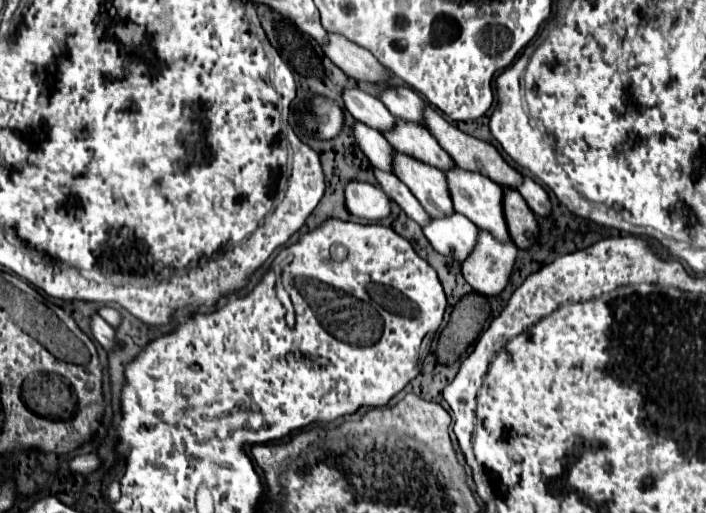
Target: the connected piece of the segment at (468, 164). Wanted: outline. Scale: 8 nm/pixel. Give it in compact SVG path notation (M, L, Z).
M426 105L424 117L426 117L426 127L430 129L430 133L432 133L432 135L436 137L436 141L452 155L452 159L456 161L458 167L462 167L462 169L466 169L466 171L472 171L472 173L486 175L486 177L490 177L492 181L496 181L500 187L518 189L518 187L522 185L522 179L524 179L524 177L522 177L516 169L512 169L512 167L502 159L502 155L496 151L494 145L490 145L490 143L486 143L486 141L480 141L480 139L476 139L476 137L472 137L472 135L462 133L458 127L450 125L442 115L438 115L438 113L436 113L434 109L430 109L428 105Z

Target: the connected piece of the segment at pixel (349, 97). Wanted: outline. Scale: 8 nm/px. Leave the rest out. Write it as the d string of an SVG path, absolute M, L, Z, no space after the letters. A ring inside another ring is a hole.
M350 87L344 91L344 103L356 121L380 133L388 133L396 127L396 117L386 109L386 105L378 97Z

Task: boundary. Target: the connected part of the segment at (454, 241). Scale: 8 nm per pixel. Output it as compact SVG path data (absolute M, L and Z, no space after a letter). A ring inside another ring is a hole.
M460 213L446 219L432 219L430 225L424 227L424 235L440 255L452 257L460 263L468 259L478 241L476 225Z

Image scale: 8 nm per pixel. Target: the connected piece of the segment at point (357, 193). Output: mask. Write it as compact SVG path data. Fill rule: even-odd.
M348 181L346 207L352 215L368 219L368 221L380 221L380 219L386 219L390 215L388 195L370 183Z

